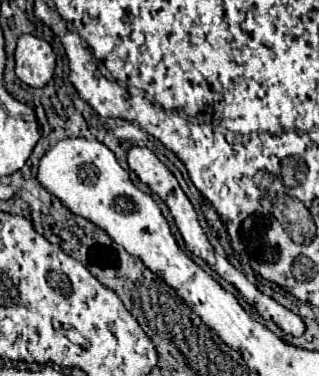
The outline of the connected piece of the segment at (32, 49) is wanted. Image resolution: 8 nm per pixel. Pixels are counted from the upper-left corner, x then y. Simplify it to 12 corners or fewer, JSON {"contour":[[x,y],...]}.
{"contour":[[34,35],[16,47],[16,77],[44,87],[54,75],[52,47]]}

